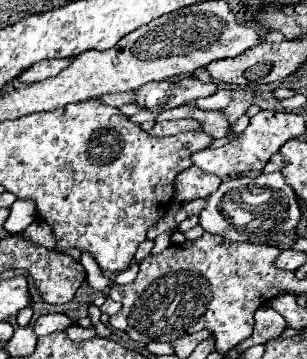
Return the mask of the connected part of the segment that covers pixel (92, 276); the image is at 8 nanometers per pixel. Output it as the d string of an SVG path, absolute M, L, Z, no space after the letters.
M81 252L80 262L86 271L87 282L95 290L103 291L110 284L109 279L102 274L99 265L88 252Z

